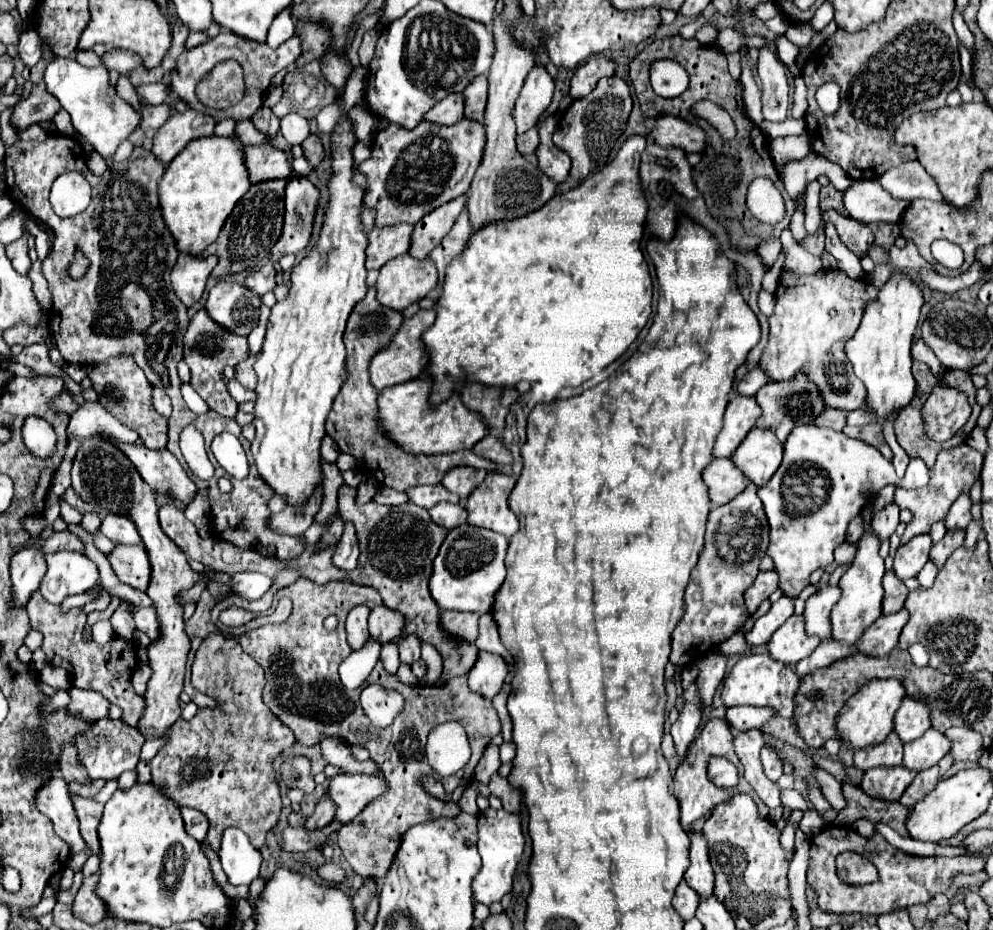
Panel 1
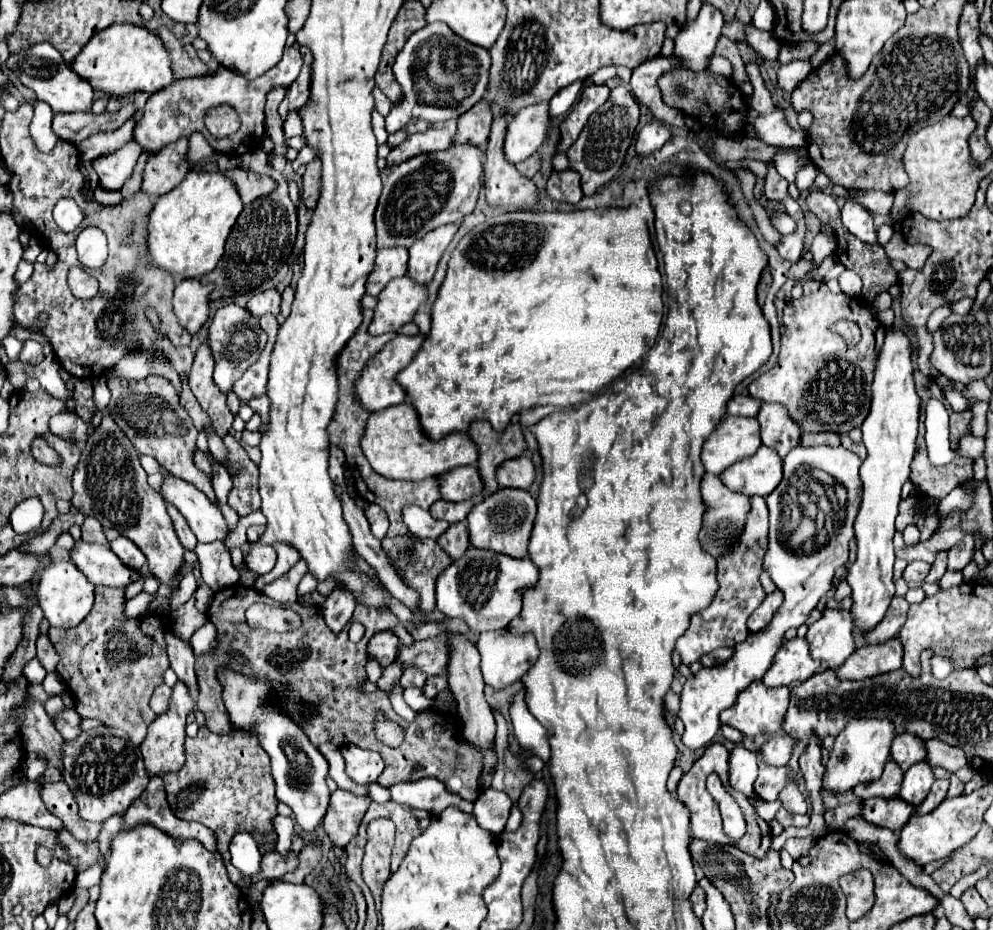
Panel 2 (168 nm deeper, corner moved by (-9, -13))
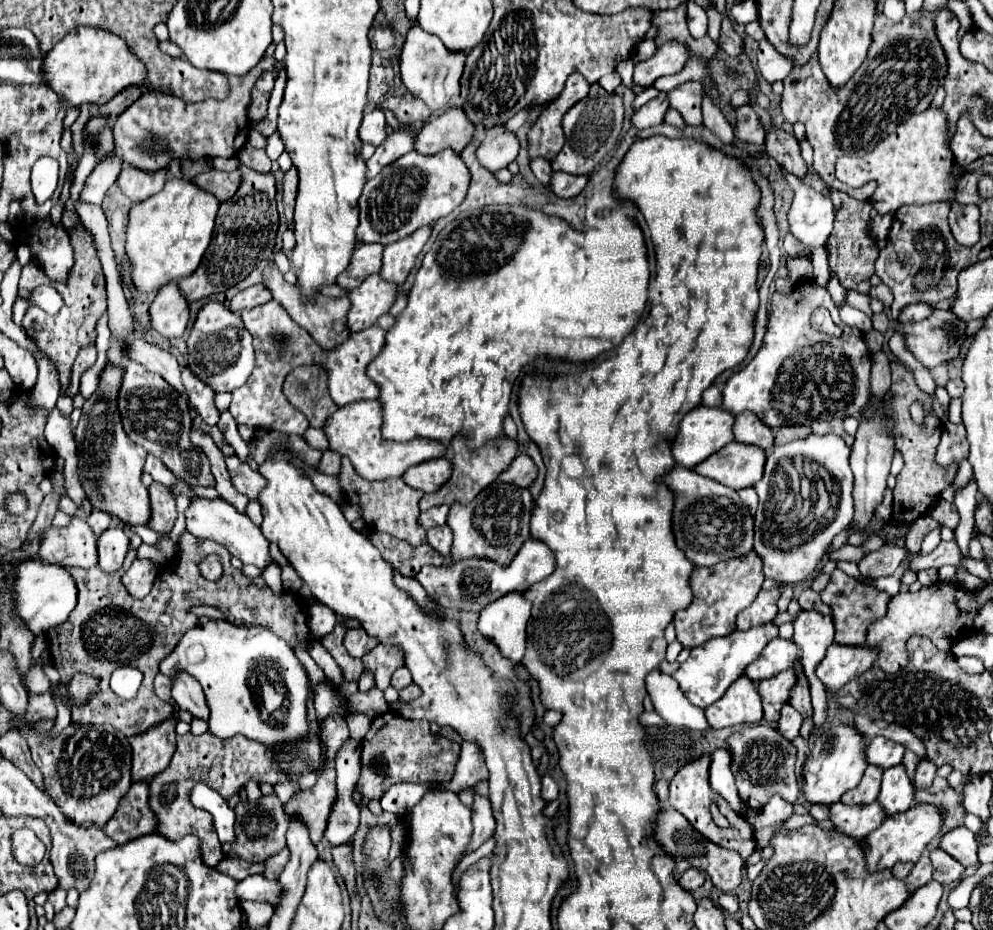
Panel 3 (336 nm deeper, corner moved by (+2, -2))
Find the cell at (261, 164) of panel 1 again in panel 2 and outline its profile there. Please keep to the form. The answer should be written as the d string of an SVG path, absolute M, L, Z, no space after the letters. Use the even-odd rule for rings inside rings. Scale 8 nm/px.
M234 168L234 170L226 170L224 174L234 182L244 204L250 204L258 196L266 196L276 188L276 182L272 178L252 172L248 168Z

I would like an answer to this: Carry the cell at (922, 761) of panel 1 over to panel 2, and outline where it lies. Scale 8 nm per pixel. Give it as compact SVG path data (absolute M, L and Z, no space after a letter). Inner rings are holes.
M918 762L912 766L912 770L908 770L904 774L904 782L898 792L898 798L902 798L904 802L908 802L912 806L920 806L932 786L932 782L934 782L934 774L932 774L930 764Z

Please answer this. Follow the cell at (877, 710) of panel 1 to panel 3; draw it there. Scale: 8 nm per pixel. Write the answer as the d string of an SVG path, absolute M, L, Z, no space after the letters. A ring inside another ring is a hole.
M843 723L821 731L813 743L809 759L803 765L805 799L809 803L837 803L847 789L855 787L861 781L867 767L865 757L865 737L853 725Z

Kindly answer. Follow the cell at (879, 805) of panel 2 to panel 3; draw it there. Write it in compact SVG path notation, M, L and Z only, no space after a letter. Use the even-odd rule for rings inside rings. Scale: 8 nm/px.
M839 801L831 805L831 821L835 823L837 831L859 841L881 827L885 821L885 811L881 809L879 801L867 805L845 805Z

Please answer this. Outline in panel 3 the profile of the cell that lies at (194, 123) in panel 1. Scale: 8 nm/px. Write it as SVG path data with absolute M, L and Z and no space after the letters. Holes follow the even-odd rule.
M125 165L125 169L121 169L121 175L117 179L119 189L133 201L145 201L147 197L155 195L157 191L163 189L165 185L165 177L167 177L167 169L159 169L159 171L143 171L137 169L133 165Z

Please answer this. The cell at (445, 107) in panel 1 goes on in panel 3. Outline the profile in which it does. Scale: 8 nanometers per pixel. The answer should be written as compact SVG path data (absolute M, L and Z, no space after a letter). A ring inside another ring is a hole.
M401 129L401 131L395 131L395 133L387 135L387 139L377 147L373 157L367 159L369 179L375 177L385 165L389 165L395 159L399 159L401 155L413 151L415 149L415 137L417 137L417 133L409 131L409 129Z

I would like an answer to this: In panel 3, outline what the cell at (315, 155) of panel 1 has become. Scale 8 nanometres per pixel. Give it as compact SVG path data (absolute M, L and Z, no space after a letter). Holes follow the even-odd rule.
M291 167L283 177L283 205L285 205L285 217L289 223L293 219L293 207L295 207L295 197L297 197L297 181L299 181L299 171L297 171L297 167Z

